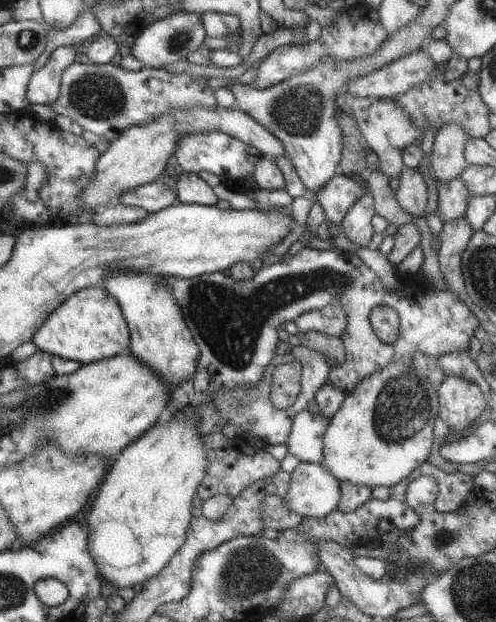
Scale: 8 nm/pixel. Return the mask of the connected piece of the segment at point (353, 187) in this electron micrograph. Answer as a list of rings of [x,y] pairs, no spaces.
[[[335,175],[318,192],[311,194],[313,202],[319,202],[324,209],[326,219],[341,224],[344,215],[354,206],[354,202],[369,188],[367,183],[360,183],[344,175]]]

